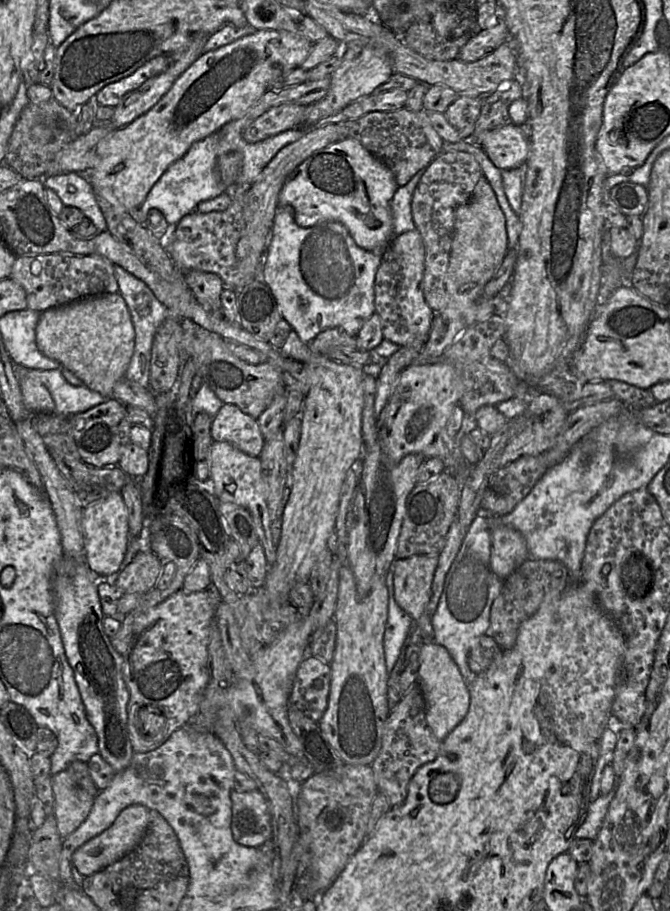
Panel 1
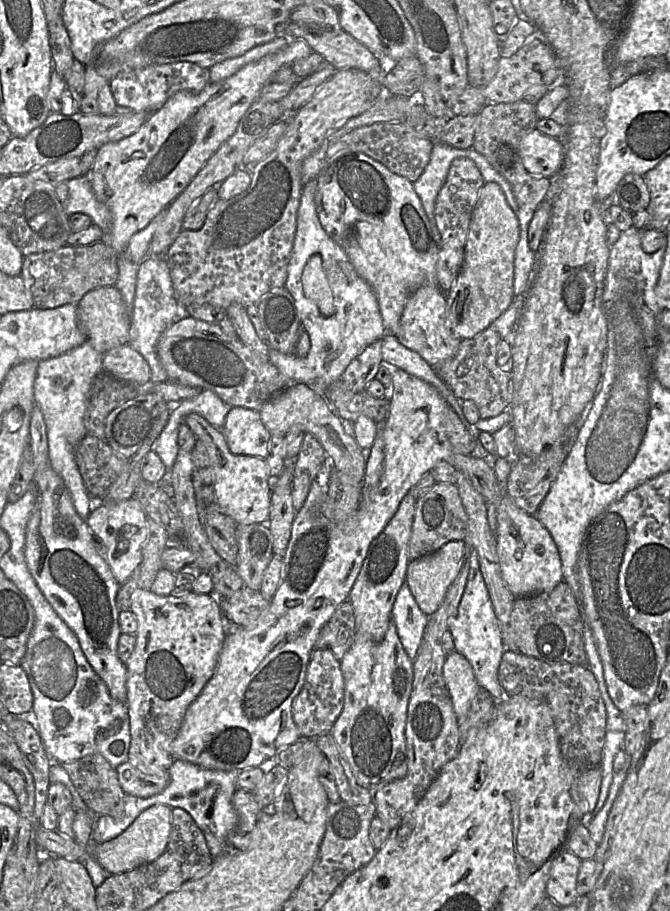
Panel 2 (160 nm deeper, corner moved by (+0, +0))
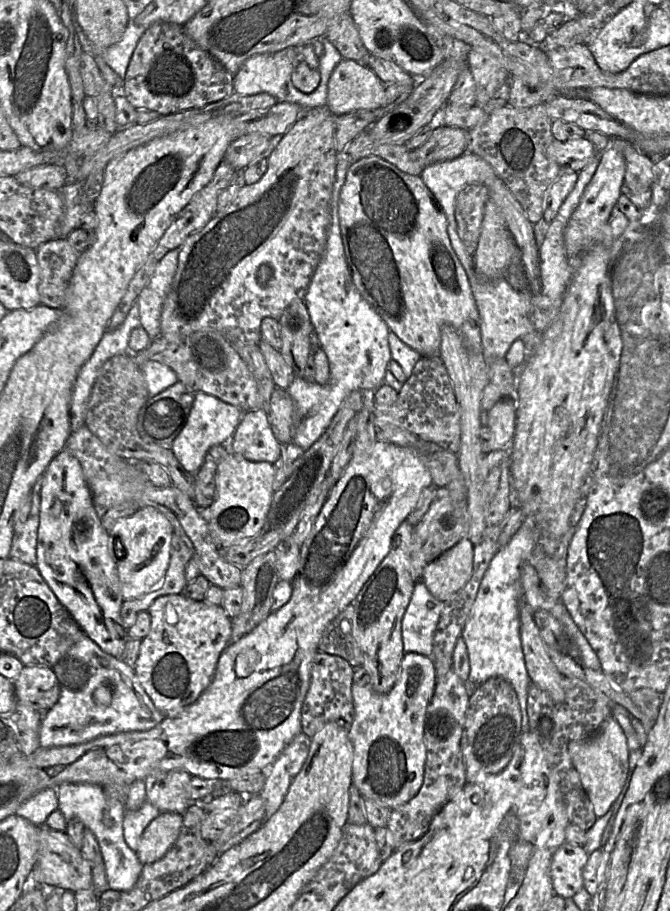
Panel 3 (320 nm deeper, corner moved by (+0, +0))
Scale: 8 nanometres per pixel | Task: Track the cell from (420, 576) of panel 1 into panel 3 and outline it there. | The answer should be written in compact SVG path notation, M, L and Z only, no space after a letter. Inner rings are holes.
M464 538L425 567L421 582L437 600L446 602L470 580L473 557L474 544Z

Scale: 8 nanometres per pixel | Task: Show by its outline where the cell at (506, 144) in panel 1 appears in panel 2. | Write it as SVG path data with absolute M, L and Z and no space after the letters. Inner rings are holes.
M533 130L522 138L520 154L527 171L545 177L559 172L564 161L563 139L547 136Z

